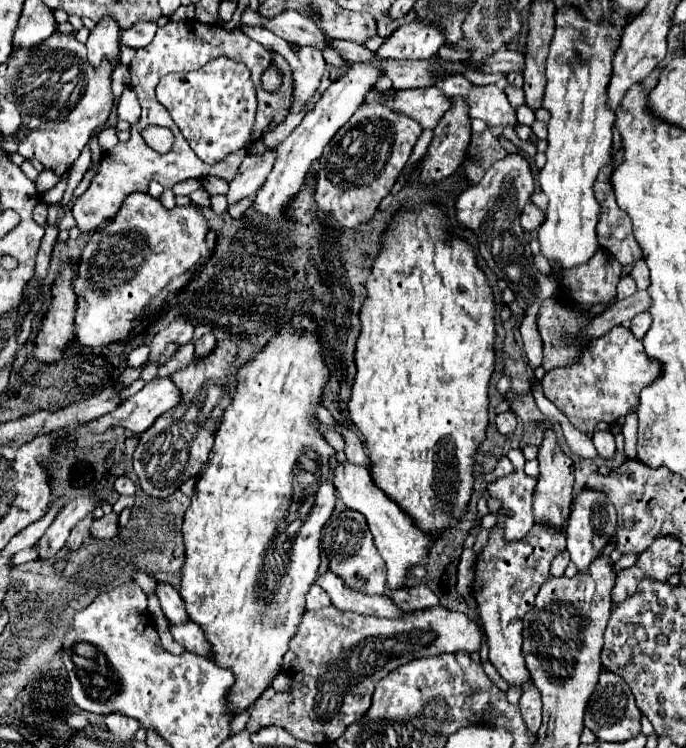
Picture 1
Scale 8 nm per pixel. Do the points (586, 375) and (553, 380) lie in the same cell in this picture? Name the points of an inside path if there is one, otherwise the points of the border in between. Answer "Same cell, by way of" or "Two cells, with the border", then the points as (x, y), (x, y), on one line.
Same cell, by way of (574, 372)

